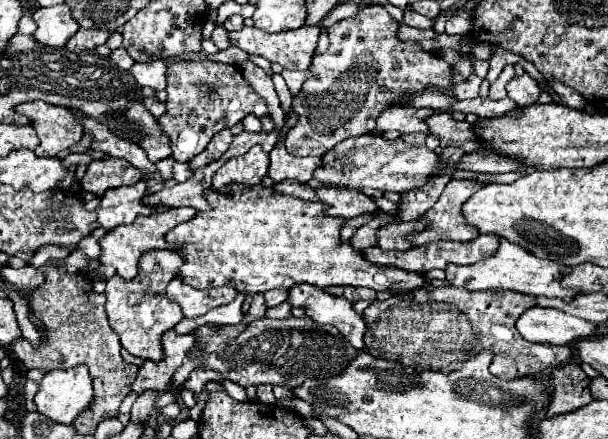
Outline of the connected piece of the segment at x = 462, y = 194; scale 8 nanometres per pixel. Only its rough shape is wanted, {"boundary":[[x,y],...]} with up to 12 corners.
{"boundary":[[449,180],[435,206],[423,214],[429,228],[415,244],[475,240],[463,204],[483,186]]}

